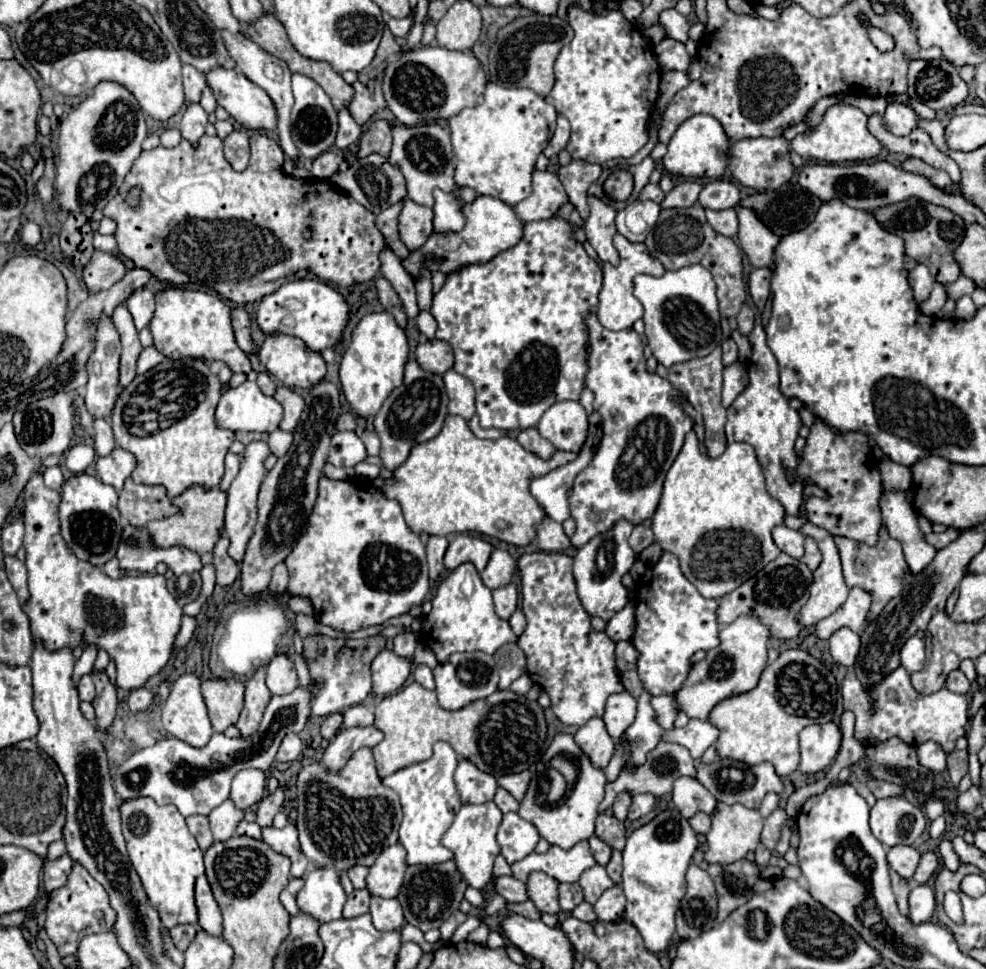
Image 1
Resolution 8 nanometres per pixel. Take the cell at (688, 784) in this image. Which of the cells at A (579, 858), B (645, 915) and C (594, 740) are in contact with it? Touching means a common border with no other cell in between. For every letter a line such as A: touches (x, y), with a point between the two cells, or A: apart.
A: apart
B: touches (680, 812)
C: apart

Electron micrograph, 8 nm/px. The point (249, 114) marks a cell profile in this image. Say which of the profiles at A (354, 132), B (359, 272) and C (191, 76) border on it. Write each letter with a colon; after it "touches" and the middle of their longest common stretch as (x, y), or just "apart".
A: apart
B: touches (260, 131)
C: touches (205, 79)

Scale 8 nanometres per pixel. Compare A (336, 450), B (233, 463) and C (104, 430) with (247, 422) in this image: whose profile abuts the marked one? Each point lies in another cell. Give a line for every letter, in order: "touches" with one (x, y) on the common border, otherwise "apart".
A: apart
B: apart
C: apart

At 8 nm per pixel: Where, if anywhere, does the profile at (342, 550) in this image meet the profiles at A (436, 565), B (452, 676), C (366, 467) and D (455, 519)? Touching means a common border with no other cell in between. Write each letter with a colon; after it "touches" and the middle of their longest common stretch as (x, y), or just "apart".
A: touches (427, 565)
B: apart
C: touches (364, 478)
D: touches (400, 507)

